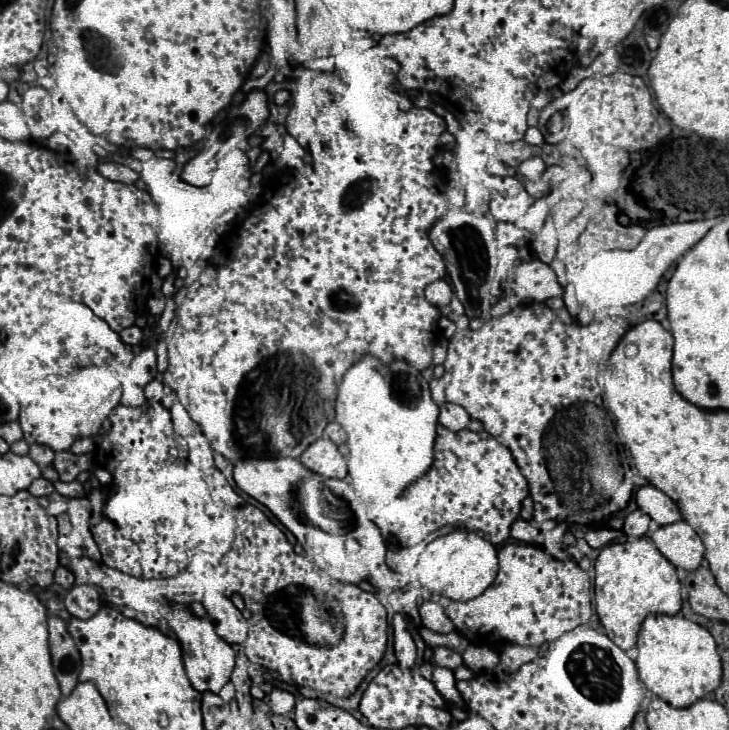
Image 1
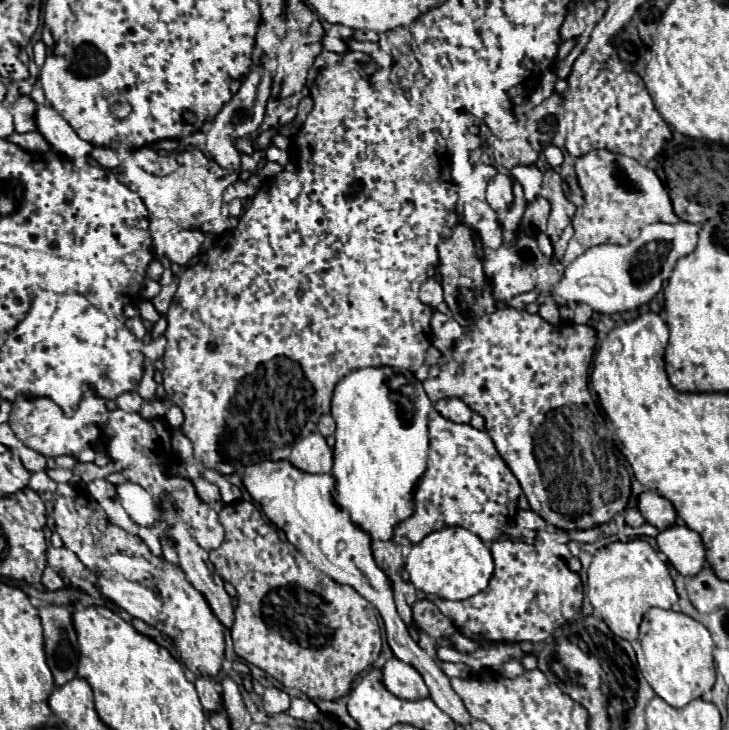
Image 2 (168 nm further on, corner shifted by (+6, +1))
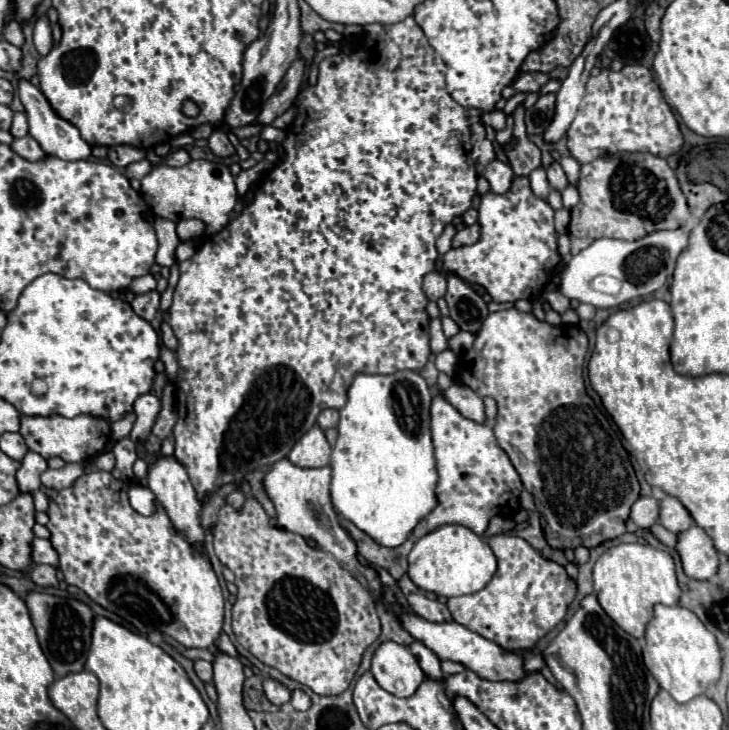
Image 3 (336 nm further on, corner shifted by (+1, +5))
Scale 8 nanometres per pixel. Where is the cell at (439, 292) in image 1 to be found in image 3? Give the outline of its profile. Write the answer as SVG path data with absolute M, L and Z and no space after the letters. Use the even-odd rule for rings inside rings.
M437 271L427 273L425 279L423 279L423 291L425 291L425 295L427 295L429 301L441 299L445 295L445 291L447 291L447 279L445 279L445 275L441 275Z

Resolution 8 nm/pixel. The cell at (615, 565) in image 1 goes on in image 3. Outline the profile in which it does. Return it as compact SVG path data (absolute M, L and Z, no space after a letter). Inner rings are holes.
M621 543L615 545L611 549L607 549L593 567L593 588L601 607L605 609L605 613L621 627L625 629L629 635L633 637L643 637L645 635L645 625L651 619L653 613L653 605L655 603L663 603L663 605L677 605L679 597L681 597L681 589L677 585L677 577L675 577L675 563L673 557L667 551L659 551L653 549L649 545L643 543Z

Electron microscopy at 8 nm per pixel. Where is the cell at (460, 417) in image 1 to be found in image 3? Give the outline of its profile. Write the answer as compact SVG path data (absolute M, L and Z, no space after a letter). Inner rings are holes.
M453 383L447 391L443 391L445 399L467 419L473 419L477 423L485 421L485 413L483 413L483 399L473 393L469 387L461 385L461 383Z

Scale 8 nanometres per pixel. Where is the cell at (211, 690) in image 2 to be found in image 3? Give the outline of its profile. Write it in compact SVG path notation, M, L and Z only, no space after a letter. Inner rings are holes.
M199 659L199 661L195 661L195 673L199 675L199 679L201 679L203 683L209 683L209 681L213 679L213 665Z

